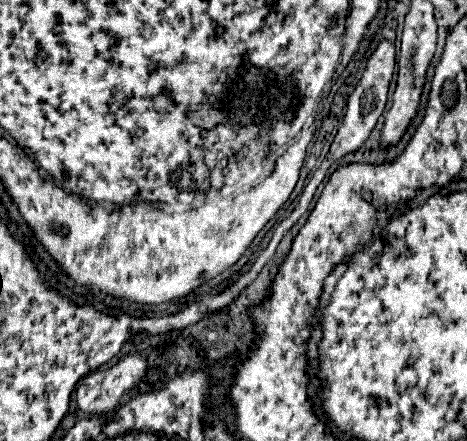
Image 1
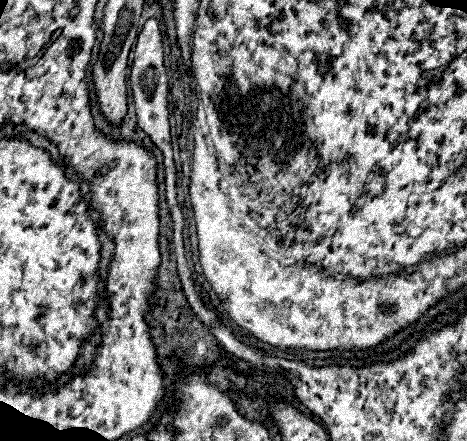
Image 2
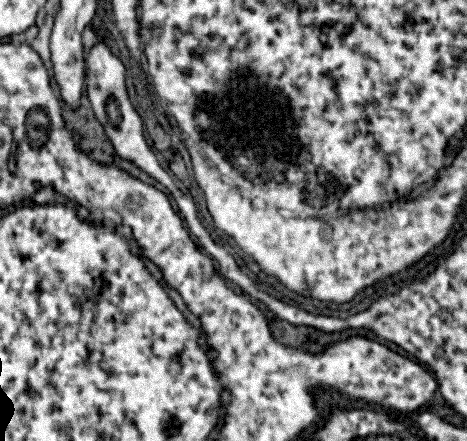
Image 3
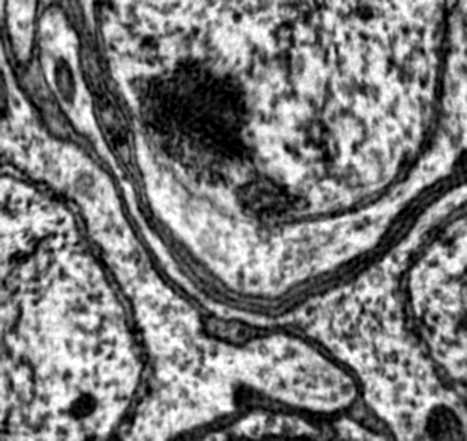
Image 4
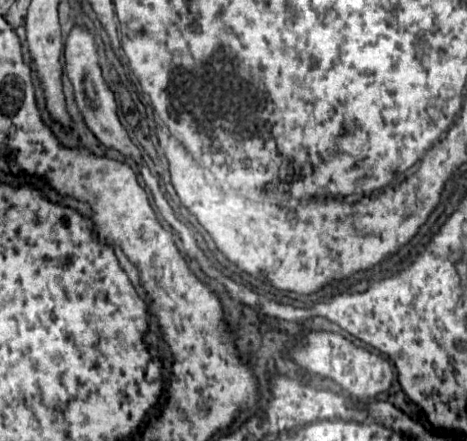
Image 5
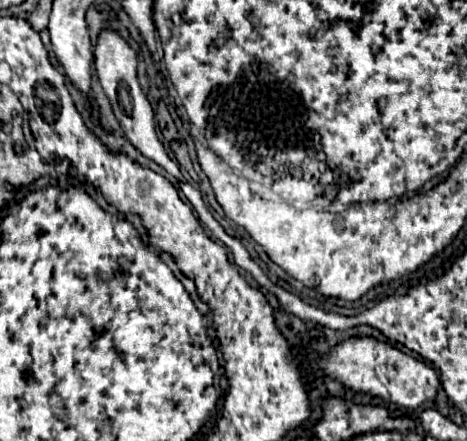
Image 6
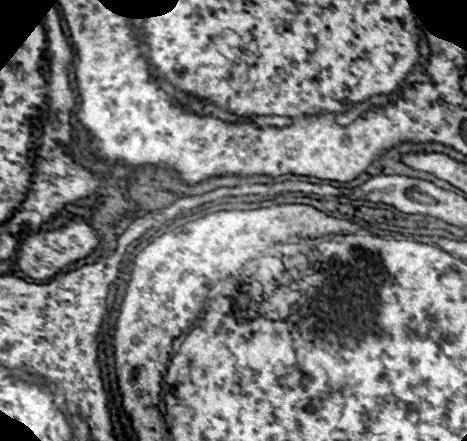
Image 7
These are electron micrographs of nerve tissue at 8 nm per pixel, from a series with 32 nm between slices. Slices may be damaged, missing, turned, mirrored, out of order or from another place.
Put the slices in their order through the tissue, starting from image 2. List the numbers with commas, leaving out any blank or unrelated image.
2, 1, 7, 5, 6, 3, 4

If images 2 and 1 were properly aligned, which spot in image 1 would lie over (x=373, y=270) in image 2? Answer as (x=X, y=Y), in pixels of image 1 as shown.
(x=79, y=190)

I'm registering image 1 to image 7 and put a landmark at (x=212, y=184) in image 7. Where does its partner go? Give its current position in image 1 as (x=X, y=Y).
(x=252, y=288)

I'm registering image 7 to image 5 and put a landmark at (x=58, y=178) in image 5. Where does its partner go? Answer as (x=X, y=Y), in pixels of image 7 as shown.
(x=383, y=123)

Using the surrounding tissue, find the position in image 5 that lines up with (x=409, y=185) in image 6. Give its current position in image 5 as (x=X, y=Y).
(x=368, y=182)

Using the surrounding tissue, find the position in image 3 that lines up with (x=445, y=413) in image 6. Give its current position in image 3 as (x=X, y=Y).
(x=444, y=415)

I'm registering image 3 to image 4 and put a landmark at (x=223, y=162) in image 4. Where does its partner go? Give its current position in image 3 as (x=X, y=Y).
(x=287, y=167)

